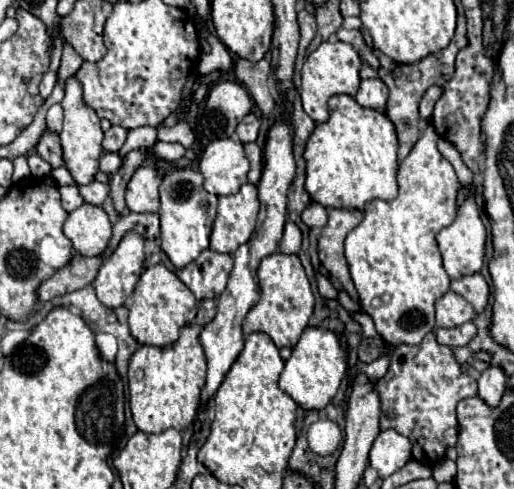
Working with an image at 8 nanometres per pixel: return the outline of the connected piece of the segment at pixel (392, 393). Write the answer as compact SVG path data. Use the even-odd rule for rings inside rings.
M429 332L421 344L417 346L409 346L409 344L401 344L395 348L395 352L391 354L391 362L389 362L389 370L387 374L377 382L377 392L379 392L379 400L381 400L381 418L379 426L381 430L395 428L397 432L401 432L403 436L409 436L411 440L411 458L433 468L439 464L441 458L445 458L447 448L457 444L457 416L455 416L455 408L463 398L471 398L477 396L477 380L471 378L467 372L461 370L461 364L455 360L453 350L449 346L439 346L435 340L435 334ZM393 410L395 412L395 420L389 420L385 414Z

